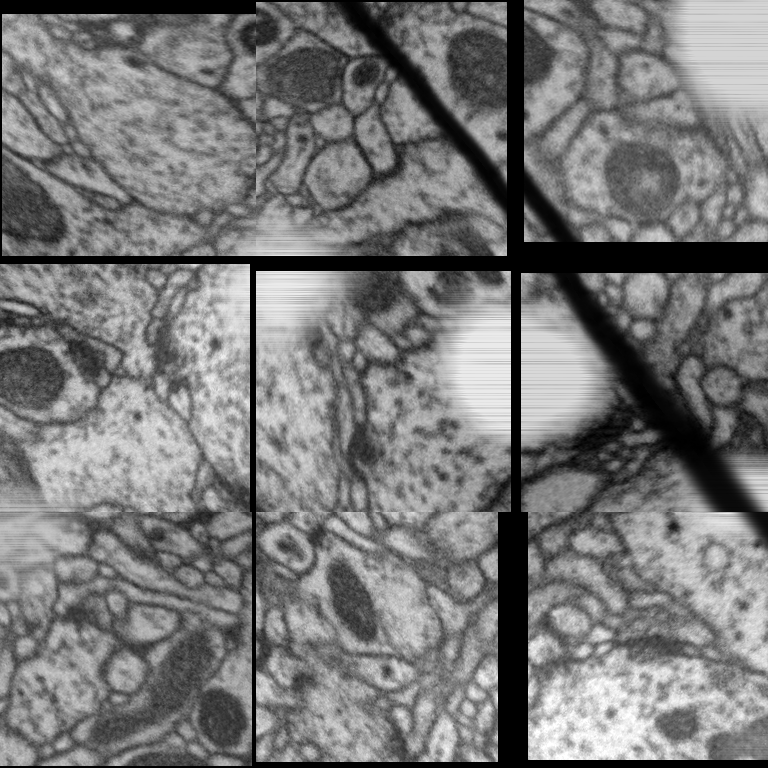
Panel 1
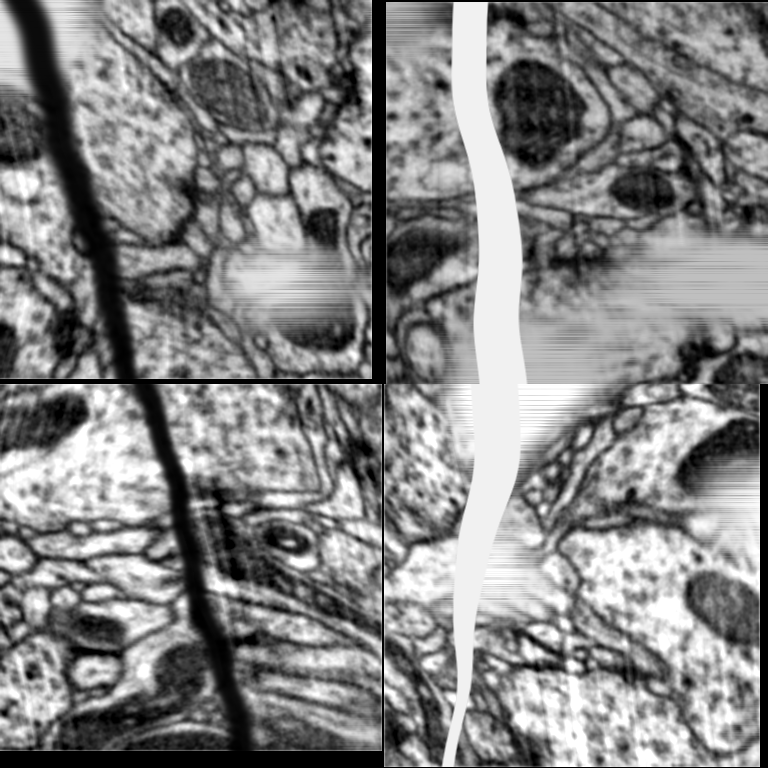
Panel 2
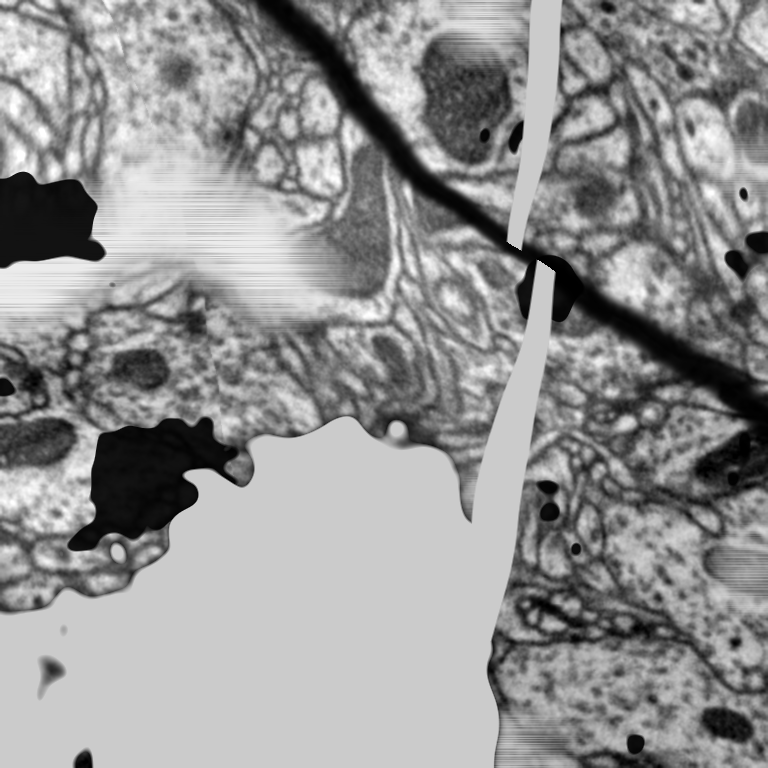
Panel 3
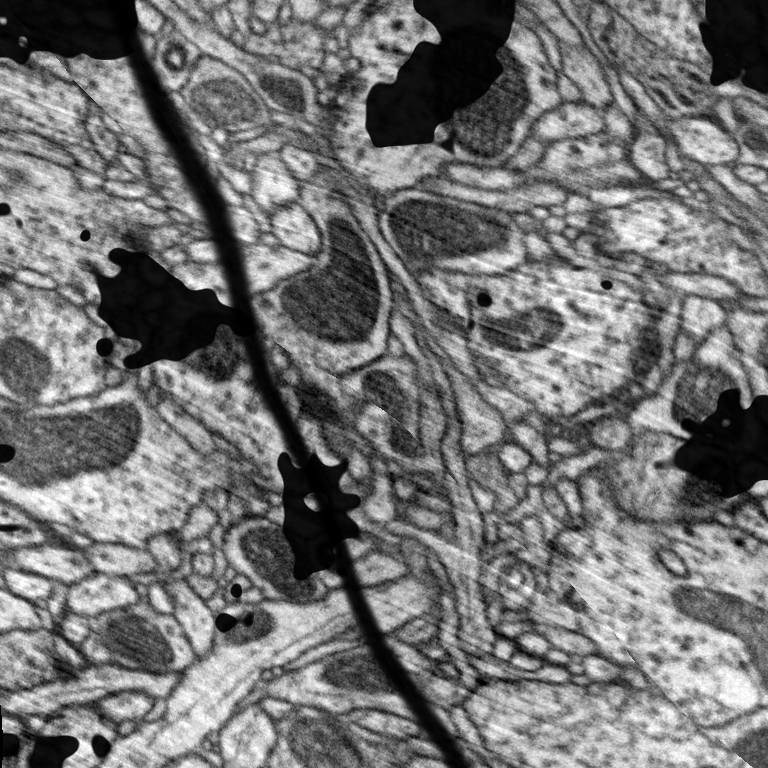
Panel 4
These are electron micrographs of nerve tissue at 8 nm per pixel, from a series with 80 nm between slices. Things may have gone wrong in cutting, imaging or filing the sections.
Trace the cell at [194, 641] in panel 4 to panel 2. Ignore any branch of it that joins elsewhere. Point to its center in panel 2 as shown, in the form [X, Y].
[141, 579]

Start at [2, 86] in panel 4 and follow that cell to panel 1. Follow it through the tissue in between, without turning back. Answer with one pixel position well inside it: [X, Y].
[9, 121]

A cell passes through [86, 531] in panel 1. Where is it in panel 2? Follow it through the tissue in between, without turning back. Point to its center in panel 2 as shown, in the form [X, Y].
[14, 556]

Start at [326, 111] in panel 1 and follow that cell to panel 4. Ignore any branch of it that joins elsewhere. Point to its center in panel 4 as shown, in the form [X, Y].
[275, 187]

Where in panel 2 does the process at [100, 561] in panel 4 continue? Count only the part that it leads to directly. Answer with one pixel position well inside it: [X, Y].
[64, 545]

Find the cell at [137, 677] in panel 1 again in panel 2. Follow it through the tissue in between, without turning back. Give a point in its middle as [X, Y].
[95, 671]

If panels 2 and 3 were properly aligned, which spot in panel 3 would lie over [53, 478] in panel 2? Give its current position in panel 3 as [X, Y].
[60, 481]

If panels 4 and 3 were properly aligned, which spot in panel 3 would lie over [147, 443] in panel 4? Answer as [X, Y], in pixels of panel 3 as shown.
[84, 446]

